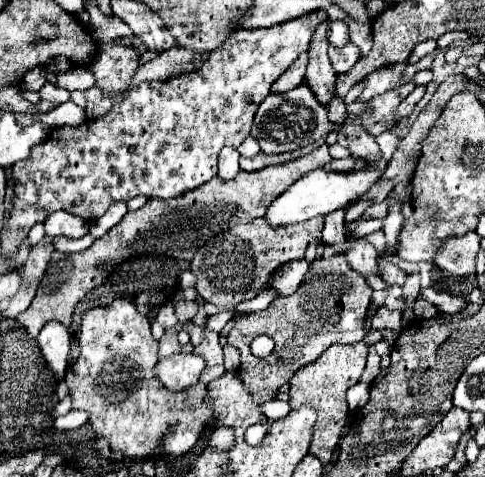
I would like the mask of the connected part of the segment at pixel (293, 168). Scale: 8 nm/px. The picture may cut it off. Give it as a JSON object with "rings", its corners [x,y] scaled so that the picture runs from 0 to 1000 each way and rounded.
{"rings":[[[670,300],[649,317],[641,317],[637,325],[584,346],[546,350],[538,358],[518,363],[493,358],[489,371],[476,379],[456,379],[443,367],[423,388],[381,405],[381,413],[357,413],[357,421],[324,421],[324,417],[303,421],[291,438],[266,442],[225,488],[196,501],[196,509],[184,522],[167,530],[113,526],[101,547],[101,564],[85,585],[76,618],[68,623],[60,648],[52,648],[35,665],[35,673],[56,690],[56,698],[68,711],[80,702],[85,686],[101,673],[122,673],[126,681],[142,686],[151,644],[179,618],[184,606],[208,597],[241,551],[295,530],[332,530],[357,543],[394,547],[398,530],[423,505],[439,501],[447,488],[464,480],[476,480],[480,472],[542,455],[546,438],[575,405],[584,405],[600,384],[621,375],[629,363],[666,350],[678,338],[687,338],[687,329],[678,325],[678,304]]]}

